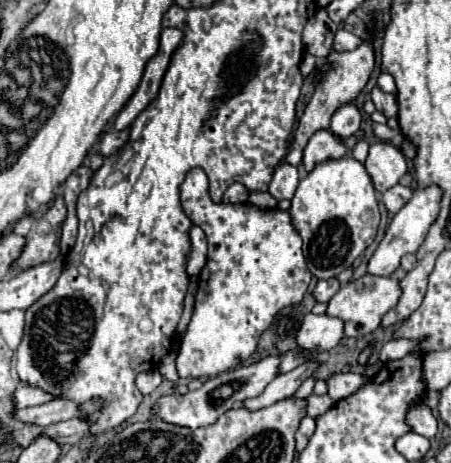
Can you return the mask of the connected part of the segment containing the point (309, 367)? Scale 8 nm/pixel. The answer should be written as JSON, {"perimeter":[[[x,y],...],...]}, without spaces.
{"perimeter":[[[308,360],[304,364],[300,364],[298,368],[286,372],[286,374],[280,374],[276,380],[272,380],[266,390],[258,396],[258,398],[250,398],[250,400],[244,400],[244,406],[248,410],[260,410],[264,406],[270,406],[282,398],[290,398],[294,396],[294,392],[300,388],[300,384],[310,378],[316,370],[320,368],[320,362],[318,360]]]}

